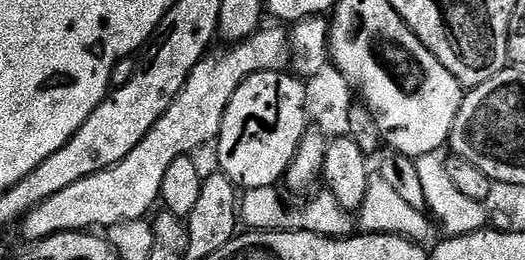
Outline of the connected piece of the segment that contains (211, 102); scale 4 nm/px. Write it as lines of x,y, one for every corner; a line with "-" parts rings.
326,16
307,17
304,21
298,22
292,28
295,30
291,33
291,41
287,38
286,31
283,30
286,28
267,28
260,28
259,32
254,33
249,39
232,44
230,47
223,47
227,49
221,50
220,53
212,52
201,58
197,67
193,67
185,87
181,87
177,99
173,99
169,111
165,111
165,115
157,119
149,135
145,135
145,139
141,139
141,143
137,143
137,147
133,147
133,151
129,151
129,155
125,155
121,163
105,171
97,171
97,175
89,175
89,179
81,179
78,183
72,183
69,187
65,187
65,191
60,191
57,195
45,199
45,203
37,203
37,207
33,207
33,211
26,213
23,220
18,222
17,230
19,229
20,235
27,240
27,243
38,243
47,237
52,237
54,233
95,231
98,230
98,225
110,227
122,221
144,220
156,208
154,207
155,201
157,205
160,200
165,183
165,171
169,171
173,159
191,155
195,149
203,144
214,142
218,138
221,123
225,119
225,111
229,107
229,99
233,99
237,87
241,87
245,79
249,79
255,73
286,70
290,66
287,64
291,61
291,49
295,52
294,72
304,78
311,78
329,64
329,21

